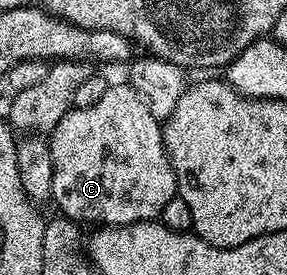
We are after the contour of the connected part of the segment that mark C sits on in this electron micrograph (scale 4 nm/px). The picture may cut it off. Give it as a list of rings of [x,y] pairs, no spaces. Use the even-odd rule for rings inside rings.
[[[114,82],[95,101],[95,105],[70,107],[69,112],[55,125],[48,136],[53,162],[52,202],[62,216],[74,221],[86,219],[93,225],[122,227],[132,223],[148,223],[163,213],[167,201],[178,198],[177,178],[169,155],[165,152],[165,142],[161,132],[162,124],[151,113],[151,109],[141,99],[141,94],[129,86],[128,82]]]

